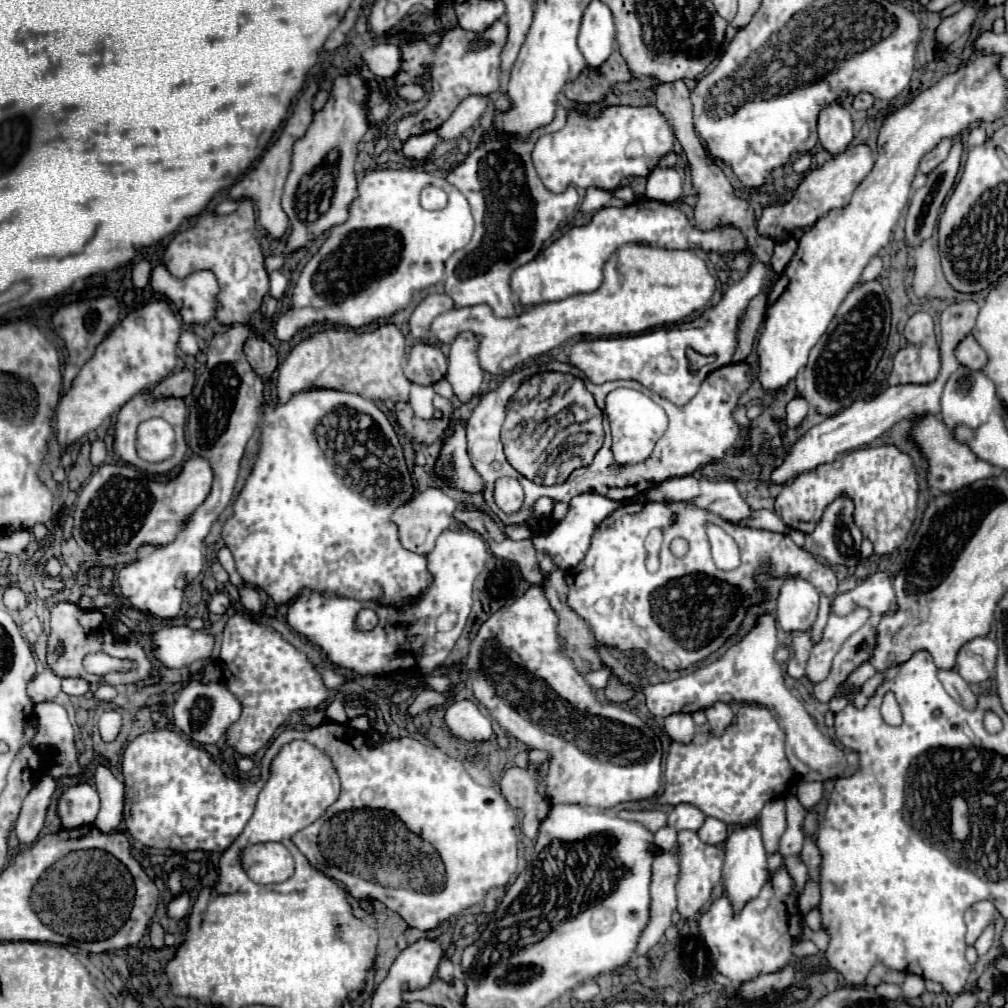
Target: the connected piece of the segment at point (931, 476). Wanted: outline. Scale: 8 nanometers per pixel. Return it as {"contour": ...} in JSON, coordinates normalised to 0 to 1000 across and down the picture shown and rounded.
{"contour":[[[919,413],[915,415],[913,419],[909,419],[907,423],[907,435],[909,438],[913,440],[917,452],[921,454],[923,458],[923,466],[921,466],[921,482],[925,486],[933,486],[933,488],[948,488],[956,482],[962,482],[970,476],[976,476],[976,474],[984,474],[986,472],[986,464],[972,456],[958,440],[952,440],[944,427],[938,425],[937,419],[929,417],[927,413]]]}

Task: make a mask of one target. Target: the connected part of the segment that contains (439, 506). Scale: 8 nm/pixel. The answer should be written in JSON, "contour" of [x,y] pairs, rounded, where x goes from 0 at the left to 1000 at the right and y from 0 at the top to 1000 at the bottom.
{"contour":[[[425,484],[417,490],[413,490],[405,500],[397,502],[389,512],[391,520],[395,520],[399,542],[409,548],[415,548],[415,550],[427,550],[431,544],[431,536],[442,524],[446,524],[448,520],[454,520],[454,516],[450,514],[452,506],[454,506],[452,498],[446,492],[442,492],[437,484]]]}

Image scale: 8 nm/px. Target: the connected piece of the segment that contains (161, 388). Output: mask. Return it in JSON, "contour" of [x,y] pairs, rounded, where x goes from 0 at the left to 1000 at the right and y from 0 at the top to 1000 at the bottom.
{"contour":[[[183,365],[175,371],[169,371],[159,381],[155,381],[153,393],[179,393],[179,395],[185,395],[190,389],[190,383],[192,383],[192,369]]]}

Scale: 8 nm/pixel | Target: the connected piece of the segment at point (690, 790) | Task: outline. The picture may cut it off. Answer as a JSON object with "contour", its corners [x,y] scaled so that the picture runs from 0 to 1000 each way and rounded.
{"contour":[[[740,698],[734,702],[730,716],[716,730],[710,732],[692,726],[685,738],[665,740],[660,764],[661,784],[653,796],[683,796],[700,810],[720,817],[750,817],[754,802],[766,792],[780,790],[780,782],[784,784],[790,774],[778,746],[778,734],[778,724],[760,700]]]}

